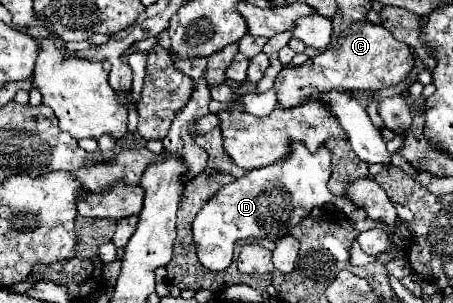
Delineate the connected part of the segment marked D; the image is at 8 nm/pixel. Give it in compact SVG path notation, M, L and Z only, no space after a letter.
M293 143L289 159L259 167L225 185L217 195L205 203L193 221L193 239L197 243L197 257L209 271L223 271L231 265L233 249L239 239L279 239L289 233L293 225L309 217L313 207L323 207L327 201L335 201L337 211L350 215L356 205L344 197L335 197L327 189L331 177L331 151L321 145L311 153L303 143Z

